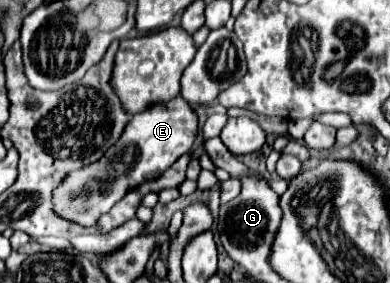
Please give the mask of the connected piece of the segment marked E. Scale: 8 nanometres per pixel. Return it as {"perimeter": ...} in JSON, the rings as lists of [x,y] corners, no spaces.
{"perimeter":[[[182,97],[152,105],[144,113],[132,115],[120,139],[98,161],[68,173],[68,177],[54,187],[52,203],[56,215],[84,227],[94,227],[96,221],[128,193],[128,189],[136,189],[136,185],[160,177],[160,173],[164,173],[178,157],[188,153],[196,133],[198,117]]]}

